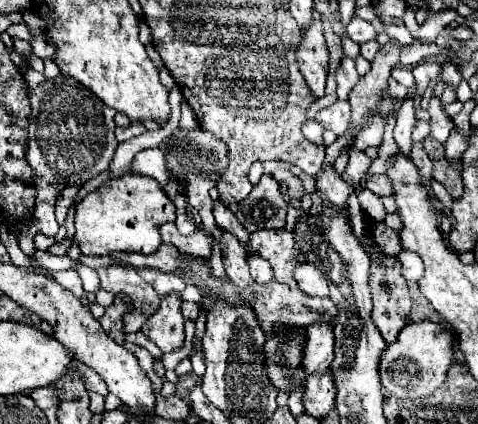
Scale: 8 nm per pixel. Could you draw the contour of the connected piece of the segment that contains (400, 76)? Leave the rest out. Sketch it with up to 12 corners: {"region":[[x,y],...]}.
{"region":[[394,67],[392,77],[406,89],[414,89],[412,69]]}

